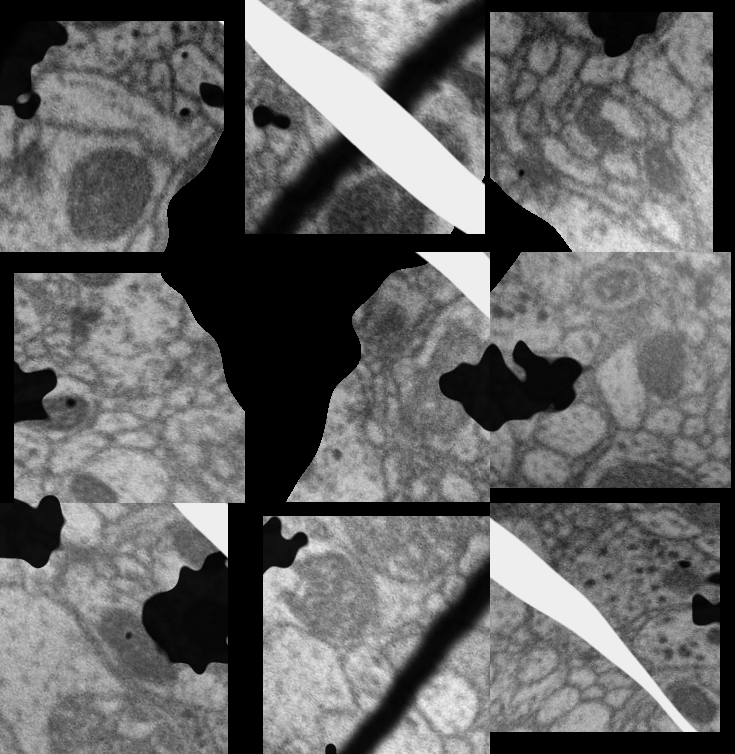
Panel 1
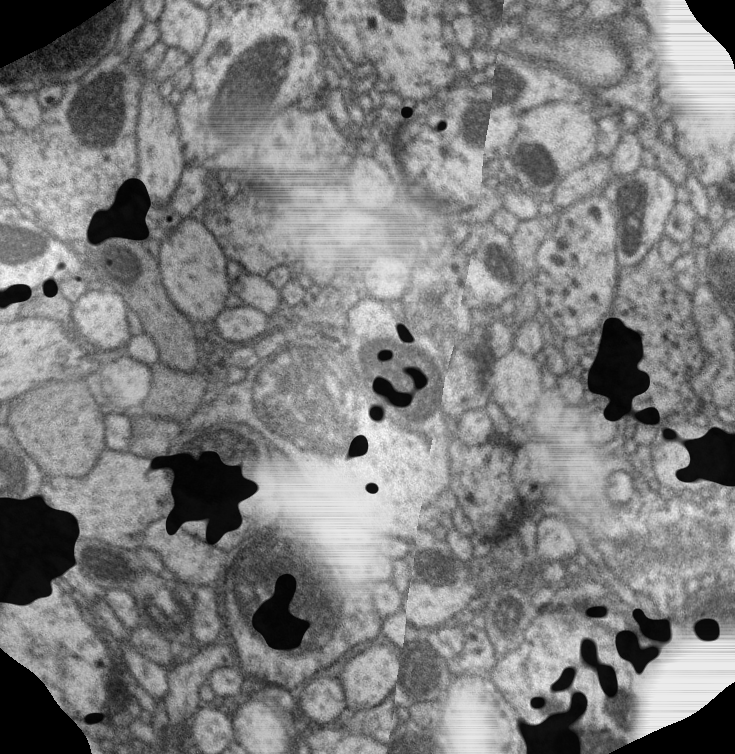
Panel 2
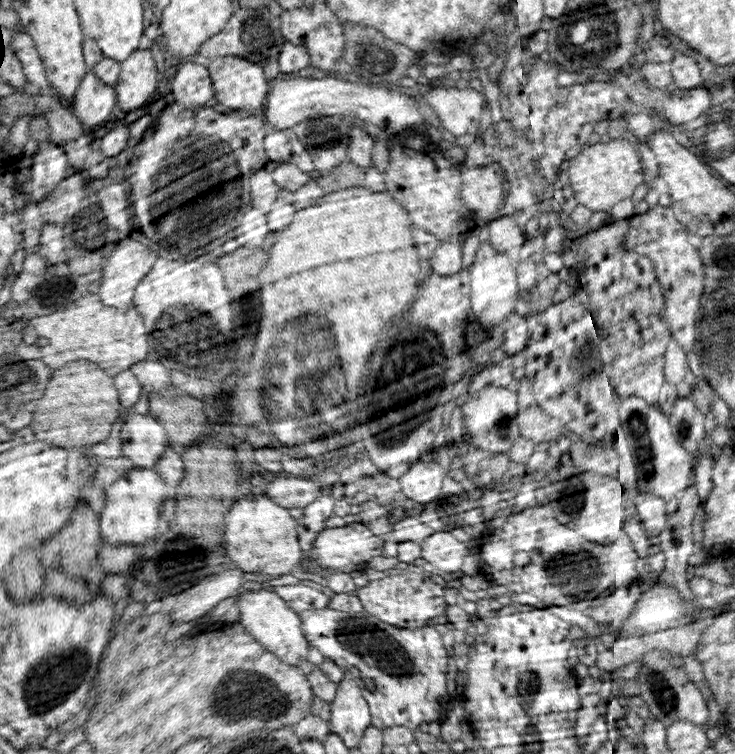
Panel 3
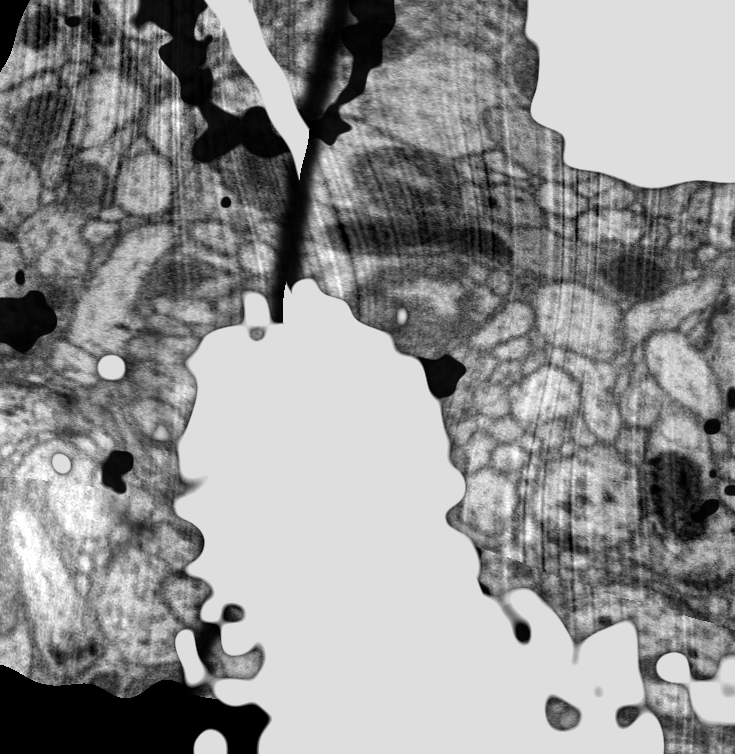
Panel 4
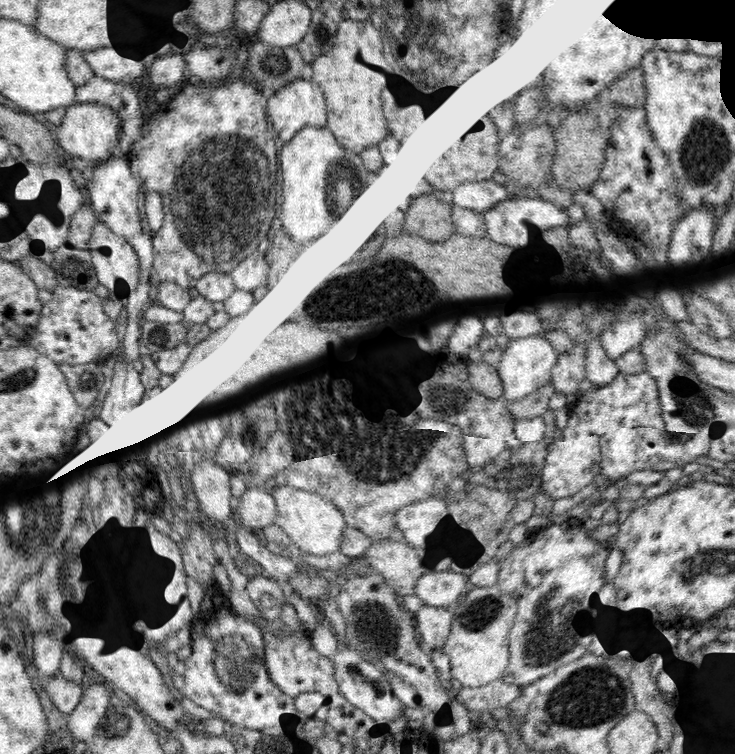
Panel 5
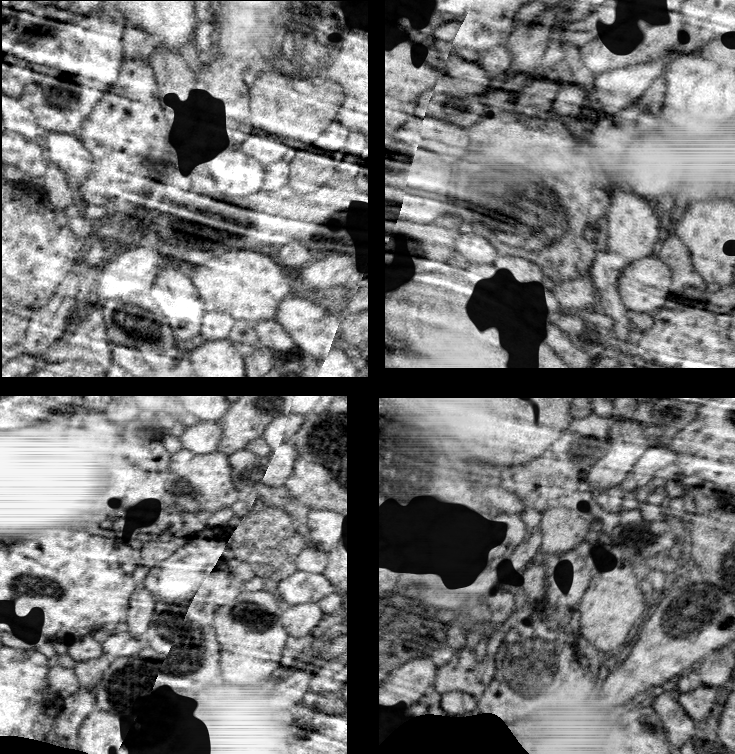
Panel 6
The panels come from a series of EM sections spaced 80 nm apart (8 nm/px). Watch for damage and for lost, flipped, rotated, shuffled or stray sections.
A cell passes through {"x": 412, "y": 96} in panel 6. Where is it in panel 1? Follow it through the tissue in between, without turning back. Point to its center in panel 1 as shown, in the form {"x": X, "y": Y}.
{"x": 301, "y": 670}

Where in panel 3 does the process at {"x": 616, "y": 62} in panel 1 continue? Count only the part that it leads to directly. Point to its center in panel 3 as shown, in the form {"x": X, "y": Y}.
{"x": 113, "y": 197}

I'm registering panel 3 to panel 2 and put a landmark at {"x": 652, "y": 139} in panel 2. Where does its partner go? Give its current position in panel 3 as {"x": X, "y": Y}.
{"x": 677, "y": 531}

